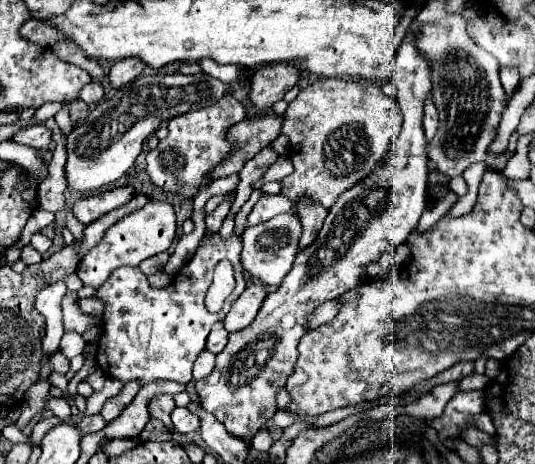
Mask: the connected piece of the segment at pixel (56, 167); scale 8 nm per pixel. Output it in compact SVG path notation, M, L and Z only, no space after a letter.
M49 118L45 122L45 126L51 130L53 140L55 140L55 150L49 162L49 176L45 176L45 180L37 186L37 202L41 210L49 210L53 214L61 212L65 208L65 174L63 174L63 166L67 160L67 152L65 152L65 136L59 130L57 122L53 118Z

